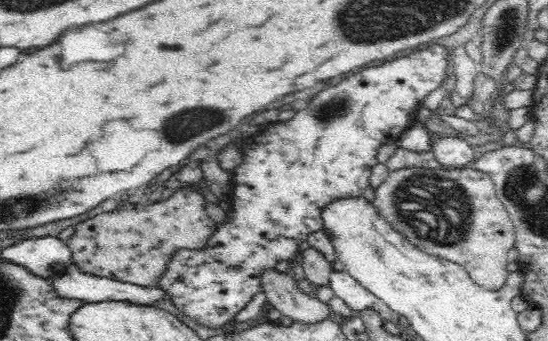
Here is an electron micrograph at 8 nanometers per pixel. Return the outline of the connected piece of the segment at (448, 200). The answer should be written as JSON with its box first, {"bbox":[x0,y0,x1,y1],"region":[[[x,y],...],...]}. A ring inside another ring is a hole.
{"bbox":[369,166,517,291],"region":[[[469,166],[452,171],[399,169],[392,171],[388,180],[371,190],[369,196],[387,223],[425,253],[460,265],[475,283],[489,290],[501,291],[509,286],[512,275],[509,265],[513,263],[509,257],[517,247],[517,235],[505,204],[495,192],[495,182],[487,174]],[[425,233],[430,233],[427,241],[423,239],[427,237]]]}

